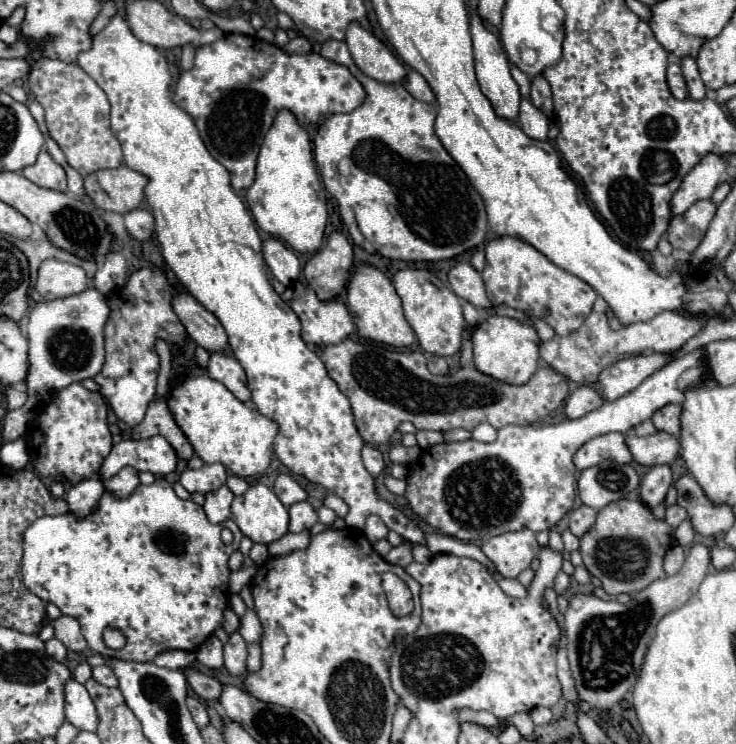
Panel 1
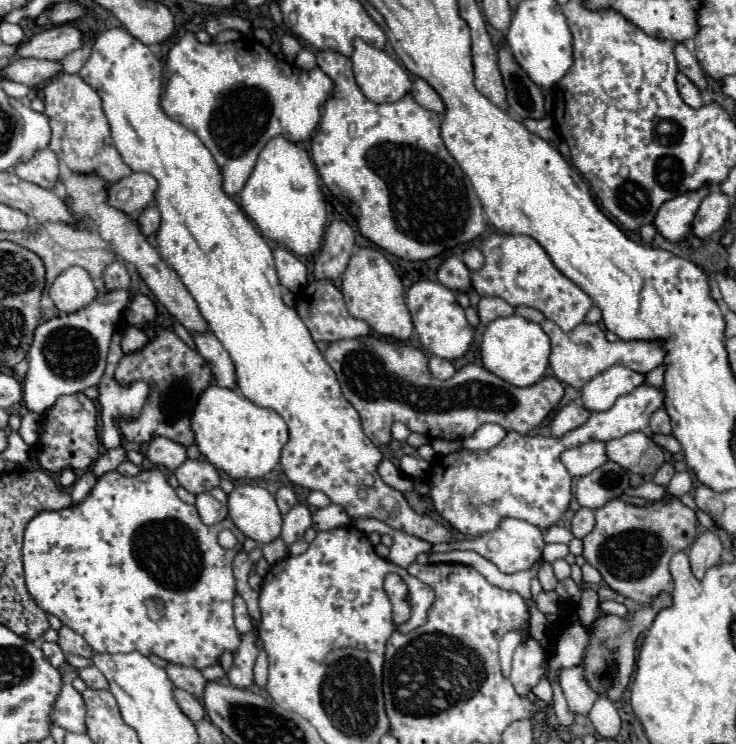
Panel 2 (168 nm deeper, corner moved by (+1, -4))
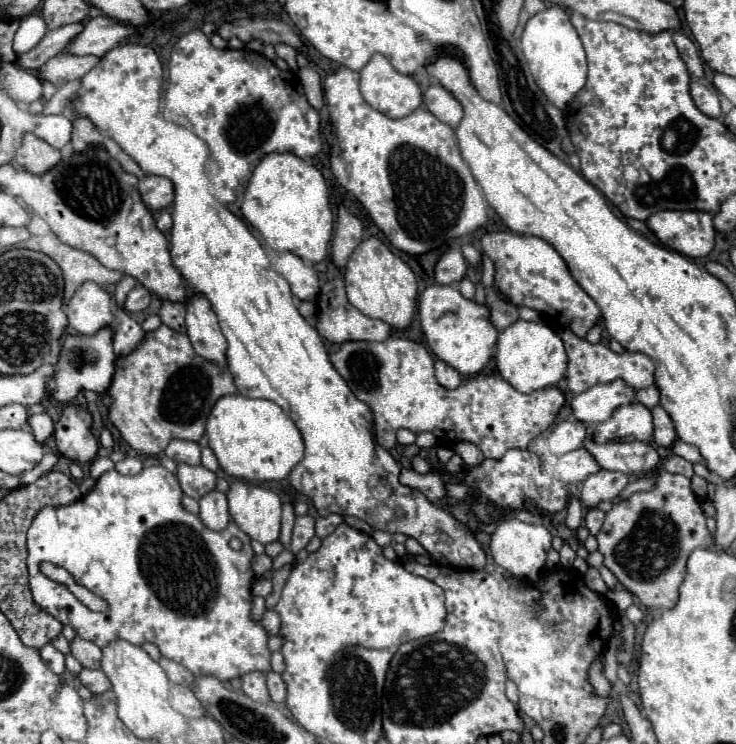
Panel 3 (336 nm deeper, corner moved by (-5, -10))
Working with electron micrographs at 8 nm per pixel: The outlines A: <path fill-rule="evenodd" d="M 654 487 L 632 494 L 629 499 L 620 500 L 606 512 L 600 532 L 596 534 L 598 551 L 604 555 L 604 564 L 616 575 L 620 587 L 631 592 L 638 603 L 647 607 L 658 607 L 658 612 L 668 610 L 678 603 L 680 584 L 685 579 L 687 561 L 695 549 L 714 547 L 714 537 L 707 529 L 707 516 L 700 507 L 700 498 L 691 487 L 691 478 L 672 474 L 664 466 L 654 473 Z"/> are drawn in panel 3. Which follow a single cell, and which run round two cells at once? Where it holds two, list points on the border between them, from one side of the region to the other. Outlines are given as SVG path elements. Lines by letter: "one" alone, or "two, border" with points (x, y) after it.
A: one

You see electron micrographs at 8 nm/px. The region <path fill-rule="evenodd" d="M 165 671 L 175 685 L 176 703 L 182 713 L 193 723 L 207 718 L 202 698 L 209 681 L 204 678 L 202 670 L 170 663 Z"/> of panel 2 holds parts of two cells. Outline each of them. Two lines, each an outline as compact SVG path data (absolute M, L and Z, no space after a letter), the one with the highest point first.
M170 663L167 664L165 671L174 683L175 688L187 691L196 698L203 698L203 693L209 681L204 678L202 670Z
M175 688L175 698L182 713L184 713L193 723L203 721L207 718L205 706L203 706L201 698L196 698L196 696L178 688Z

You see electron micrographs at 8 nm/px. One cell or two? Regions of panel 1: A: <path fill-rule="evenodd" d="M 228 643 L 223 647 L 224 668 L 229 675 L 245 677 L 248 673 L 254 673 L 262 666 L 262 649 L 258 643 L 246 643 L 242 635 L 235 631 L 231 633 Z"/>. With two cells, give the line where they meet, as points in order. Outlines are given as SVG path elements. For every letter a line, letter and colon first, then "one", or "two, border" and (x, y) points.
A: two, border (248, 644), (245, 662), (248, 672)

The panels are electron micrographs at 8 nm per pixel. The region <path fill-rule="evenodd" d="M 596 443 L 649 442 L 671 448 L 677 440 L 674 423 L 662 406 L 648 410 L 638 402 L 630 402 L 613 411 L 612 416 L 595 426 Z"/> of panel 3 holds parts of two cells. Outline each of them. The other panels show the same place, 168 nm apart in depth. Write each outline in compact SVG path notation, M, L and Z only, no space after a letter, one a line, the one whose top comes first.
M630 402L613 411L612 416L595 426L596 443L649 442L652 443L654 426L650 410L641 403Z
M660 404L652 408L650 414L652 415L654 426L652 444L671 448L677 440L677 433L672 418L670 418L670 415L664 411Z

